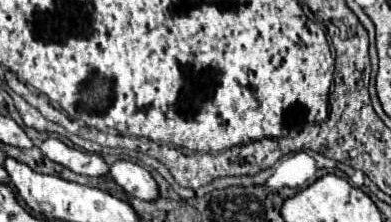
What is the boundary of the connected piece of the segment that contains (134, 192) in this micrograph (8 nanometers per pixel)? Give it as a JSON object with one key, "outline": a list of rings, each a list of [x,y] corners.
{"outline":[[[117,161],[109,169],[109,177],[131,197],[155,201],[159,195],[155,179],[137,163],[131,161]]]}

